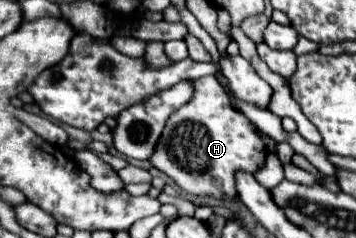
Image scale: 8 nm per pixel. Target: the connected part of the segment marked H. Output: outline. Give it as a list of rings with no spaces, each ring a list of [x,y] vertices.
[[[213,75],[195,79],[193,85],[193,99],[169,117],[149,161],[189,195],[239,201],[235,189],[237,171],[261,171],[261,165],[267,161],[267,149],[255,133],[253,123],[229,105],[227,93]]]

